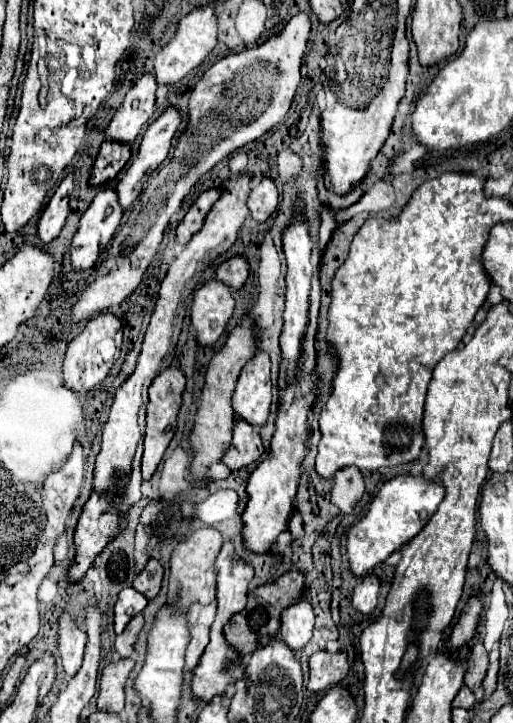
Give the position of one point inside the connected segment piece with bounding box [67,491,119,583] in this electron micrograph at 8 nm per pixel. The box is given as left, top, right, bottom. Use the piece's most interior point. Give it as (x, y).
(97, 525)

